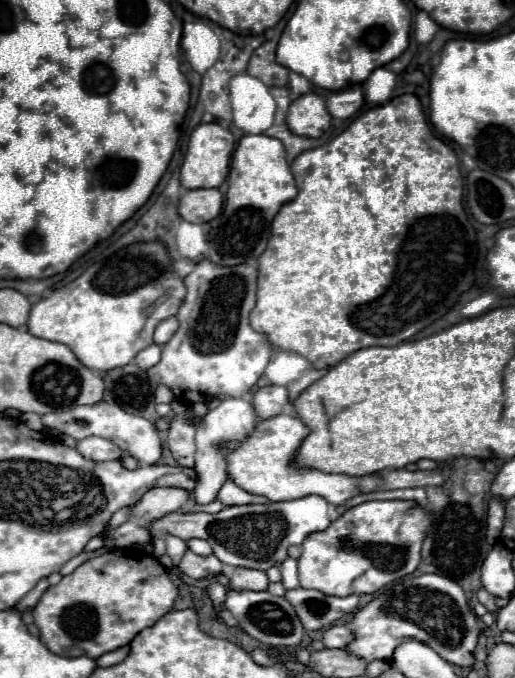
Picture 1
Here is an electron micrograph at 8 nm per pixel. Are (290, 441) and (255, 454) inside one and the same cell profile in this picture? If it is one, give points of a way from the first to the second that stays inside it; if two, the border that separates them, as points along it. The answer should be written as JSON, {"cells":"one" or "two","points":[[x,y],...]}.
{"cells":"one","points":[[281,450]]}

